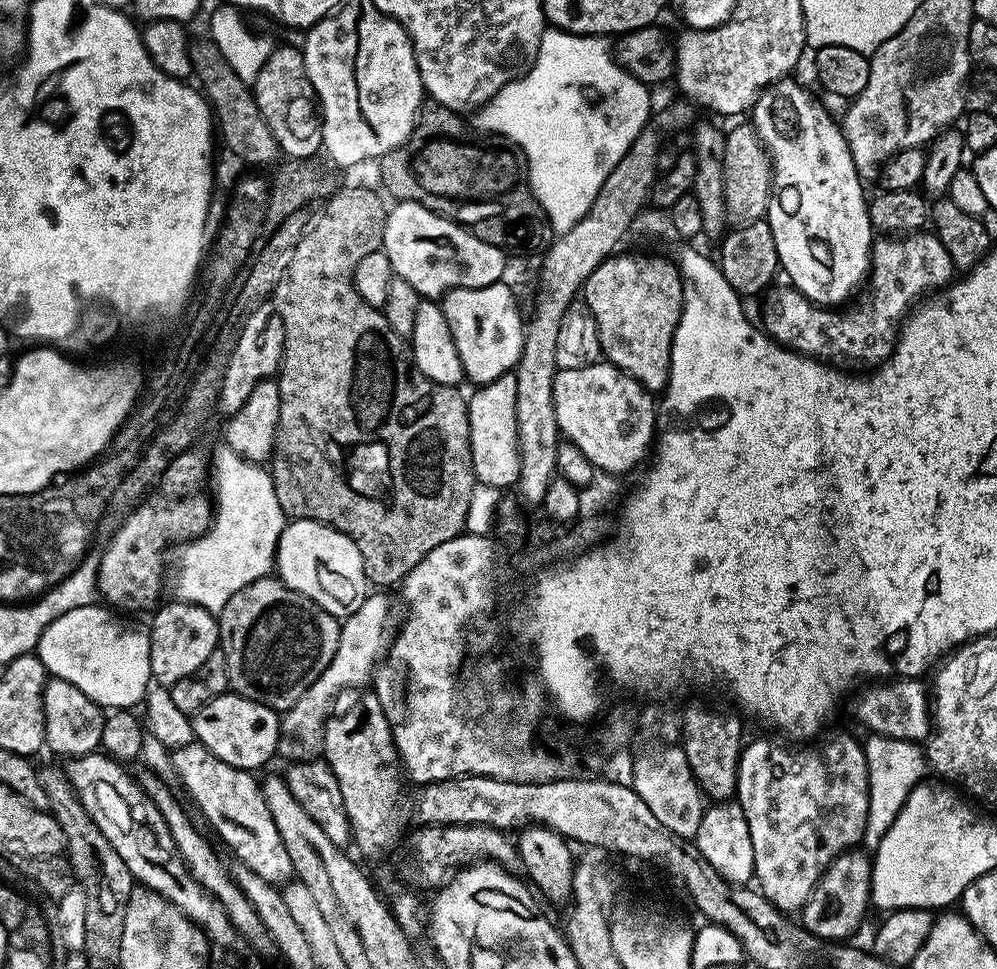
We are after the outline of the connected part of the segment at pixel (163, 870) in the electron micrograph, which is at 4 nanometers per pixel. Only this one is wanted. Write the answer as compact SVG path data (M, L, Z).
M97 750L80 757L71 757L66 764L66 773L79 795L82 806L124 860L135 881L162 894L178 906L204 929L213 945L232 945L238 940L238 933L230 922L225 907L194 879L184 860L179 857L173 835L170 834L158 806L146 795L137 781L133 782L123 768L125 767L119 761Z

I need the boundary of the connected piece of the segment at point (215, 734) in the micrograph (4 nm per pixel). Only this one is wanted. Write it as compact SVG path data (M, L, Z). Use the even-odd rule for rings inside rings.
M229 690L214 698L214 702L206 702L206 706L202 706L202 710L198 710L191 718L198 743L230 766L257 770L271 756L277 755L281 713L270 706L262 706L262 702L242 698L237 692Z

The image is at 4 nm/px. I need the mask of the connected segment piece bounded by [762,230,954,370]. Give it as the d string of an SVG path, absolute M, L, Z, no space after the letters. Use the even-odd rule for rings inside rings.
M921 230L901 236L884 234L872 241L870 279L866 284L868 293L848 306L853 308L837 310L832 306L821 306L812 303L797 288L773 287L763 297L762 328L773 340L802 356L825 362L845 360L848 364L865 364L865 369L871 370L891 360L900 325L913 305L953 283L953 280L952 259L935 231Z

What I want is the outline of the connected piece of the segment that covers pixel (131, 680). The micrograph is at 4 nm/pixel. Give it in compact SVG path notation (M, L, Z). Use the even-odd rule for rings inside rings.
M98 602L78 606L60 615L43 631L36 655L49 675L78 687L106 710L130 710L146 697L152 684L151 627L122 620L113 609Z

